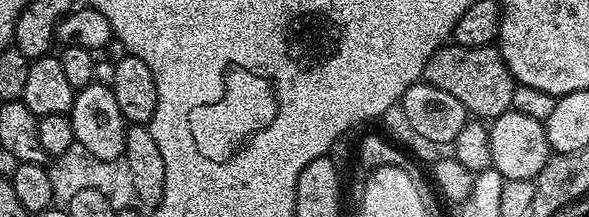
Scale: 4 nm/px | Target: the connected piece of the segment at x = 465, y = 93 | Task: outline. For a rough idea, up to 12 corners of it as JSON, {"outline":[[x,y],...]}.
{"outline":[[444,45],[423,79],[474,118],[511,110],[517,86],[498,46]]}

